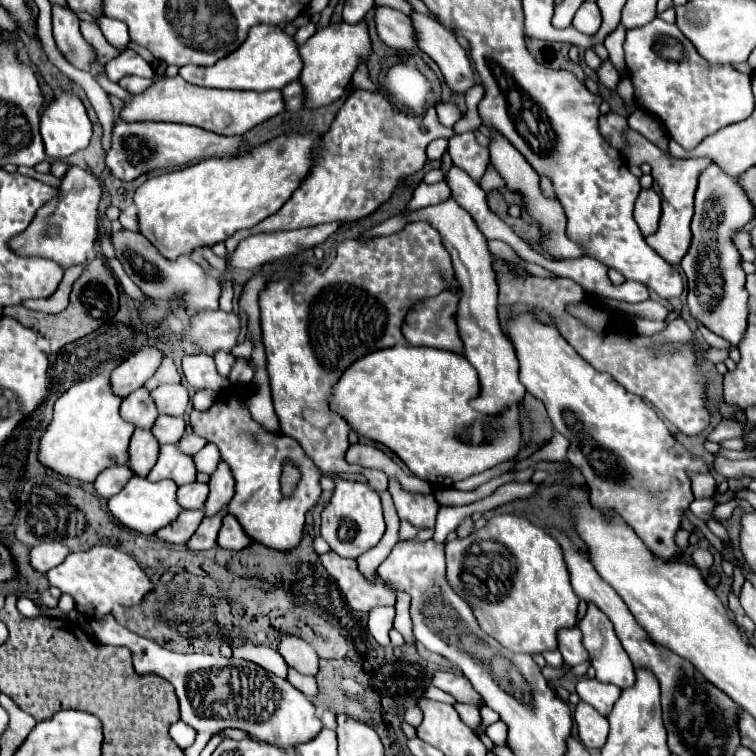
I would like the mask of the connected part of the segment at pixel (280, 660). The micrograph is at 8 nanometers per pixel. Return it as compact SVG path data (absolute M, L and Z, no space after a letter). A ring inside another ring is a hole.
M246 639L242 645L232 645L232 655L240 657L240 659L254 661L260 667L264 667L264 669L268 669L268 671L272 671L272 673L276 673L280 677L286 677L286 661L284 661L284 657L278 651L274 651L274 649L270 649L270 647L262 645L262 643Z

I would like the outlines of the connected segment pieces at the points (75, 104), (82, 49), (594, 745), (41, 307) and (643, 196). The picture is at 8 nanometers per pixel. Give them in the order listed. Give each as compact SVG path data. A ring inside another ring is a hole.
M60 91L42 113L40 133L46 145L46 155L52 161L60 161L88 147L92 123L82 101L68 91Z
M52 5L52 27L54 27L54 41L60 53L82 71L90 71L92 63L92 47L80 33L80 19L68 7Z
M580 701L574 711L574 721L578 727L578 737L586 749L602 749L608 737L608 719L596 713L588 703Z
M76 265L72 269L68 269L68 273L64 275L60 287L48 297L48 299L29 299L22 302L22 305L28 309L34 311L43 312L46 314L60 313L66 305L68 305L68 295L70 295L70 289L74 285L74 281L80 277L80 271L84 271L84 265Z
M652 187L640 191L634 205L634 221L638 223L644 237L656 233L660 221L660 197Z

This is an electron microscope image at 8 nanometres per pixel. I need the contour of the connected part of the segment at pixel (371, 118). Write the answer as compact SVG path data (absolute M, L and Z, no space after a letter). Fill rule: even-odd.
M354 89L338 111L330 131L322 137L324 149L318 151L318 159L314 163L316 167L306 177L308 181L300 185L300 189L280 211L266 217L252 229L236 231L232 237L228 237L228 253L232 253L242 239L256 233L302 229L332 221L342 223L342 219L344 223L346 219L352 223L374 213L390 199L404 177L418 173L426 165L426 147L430 141L438 137L450 139L454 135L453 129L444 129L438 123L434 107L428 109L426 117L406 116L406 123L402 123L402 113L396 113L388 99L378 93Z

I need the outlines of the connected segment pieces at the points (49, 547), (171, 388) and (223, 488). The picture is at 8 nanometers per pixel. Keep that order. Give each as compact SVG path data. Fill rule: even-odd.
M50 541L50 543L34 547L30 553L30 561L36 571L46 573L48 569L60 565L64 561L64 557L68 557L68 553L70 553L70 549L60 545L60 541Z
M160 385L152 391L152 397L160 413L166 415L184 415L192 405L190 389L184 385Z
M226 461L218 463L218 469L210 475L210 495L206 501L206 515L214 515L220 509L224 509L224 505L228 505L228 501L234 497L234 477L232 471L228 469Z

